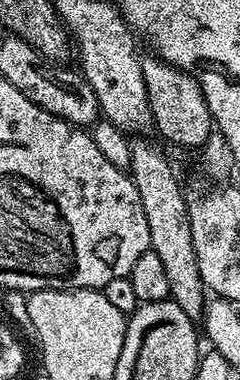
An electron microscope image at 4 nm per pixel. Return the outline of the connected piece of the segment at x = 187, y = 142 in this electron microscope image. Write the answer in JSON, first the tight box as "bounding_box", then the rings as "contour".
{"bounding_box":[142,54,215,149],"contour":[[[149,54],[142,59],[143,82],[147,82],[147,98],[153,115],[153,128],[177,148],[200,149],[215,128],[213,115],[207,106],[205,90],[180,68],[171,66],[163,58]]]}

